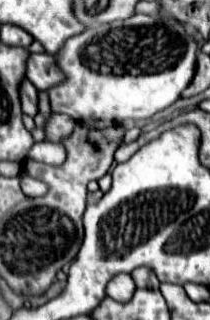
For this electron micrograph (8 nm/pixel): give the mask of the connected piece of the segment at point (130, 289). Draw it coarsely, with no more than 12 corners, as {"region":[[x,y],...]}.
{"region":[[127,273],[107,283],[107,295],[115,301],[129,301],[135,283]]}

